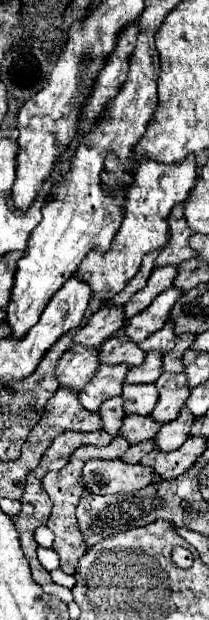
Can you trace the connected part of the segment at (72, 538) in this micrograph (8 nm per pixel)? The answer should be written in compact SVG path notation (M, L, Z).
M116 436L116 438L114 438L108 446L104 446L104 448L82 446L82 448L78 448L78 450L72 454L72 460L68 462L66 468L62 468L62 470L58 470L58 472L48 472L48 474L44 476L44 480L42 480L44 490L48 492L48 496L50 496L50 500L52 500L52 512L50 512L48 522L46 522L46 526L48 526L48 528L54 532L54 536L56 536L52 548L54 548L54 550L58 552L58 556L60 556L60 568L66 570L68 574L74 574L74 568L76 568L78 558L86 552L86 544L84 544L84 540L82 540L82 532L80 532L80 528L78 528L78 520L76 520L76 514L74 514L74 510L76 510L76 506L78 506L78 502L80 502L80 496L82 496L82 492L86 490L84 480L82 480L82 466L86 464L86 460L92 460L92 458L122 458L122 454L124 454L128 448L130 448L130 444L128 444L128 440L122 438L122 436Z

